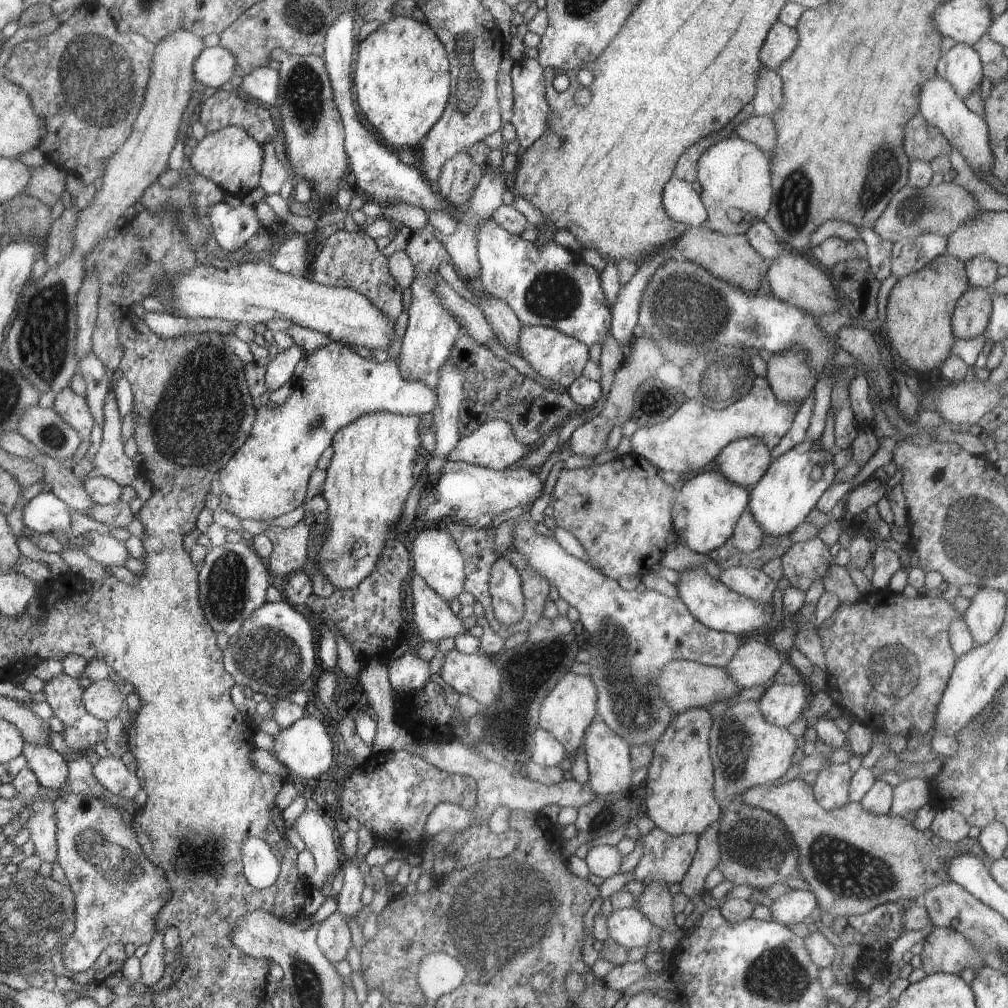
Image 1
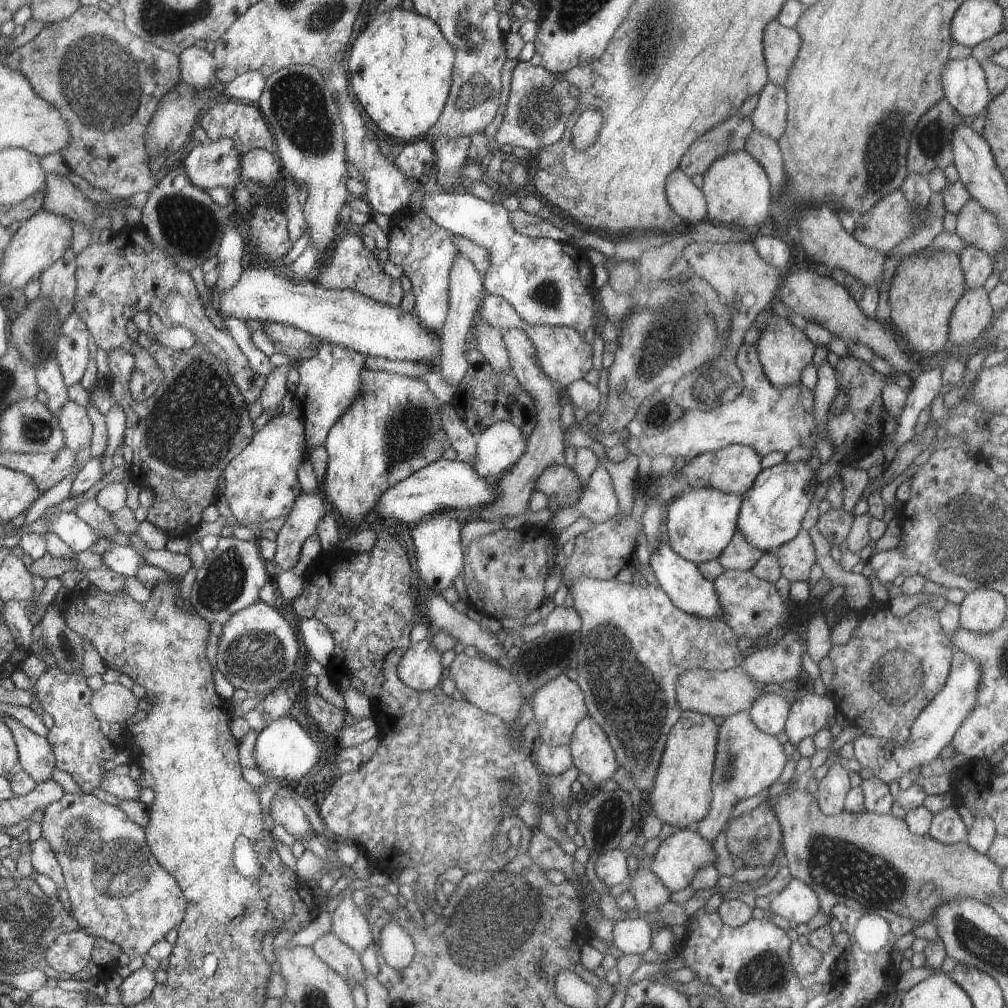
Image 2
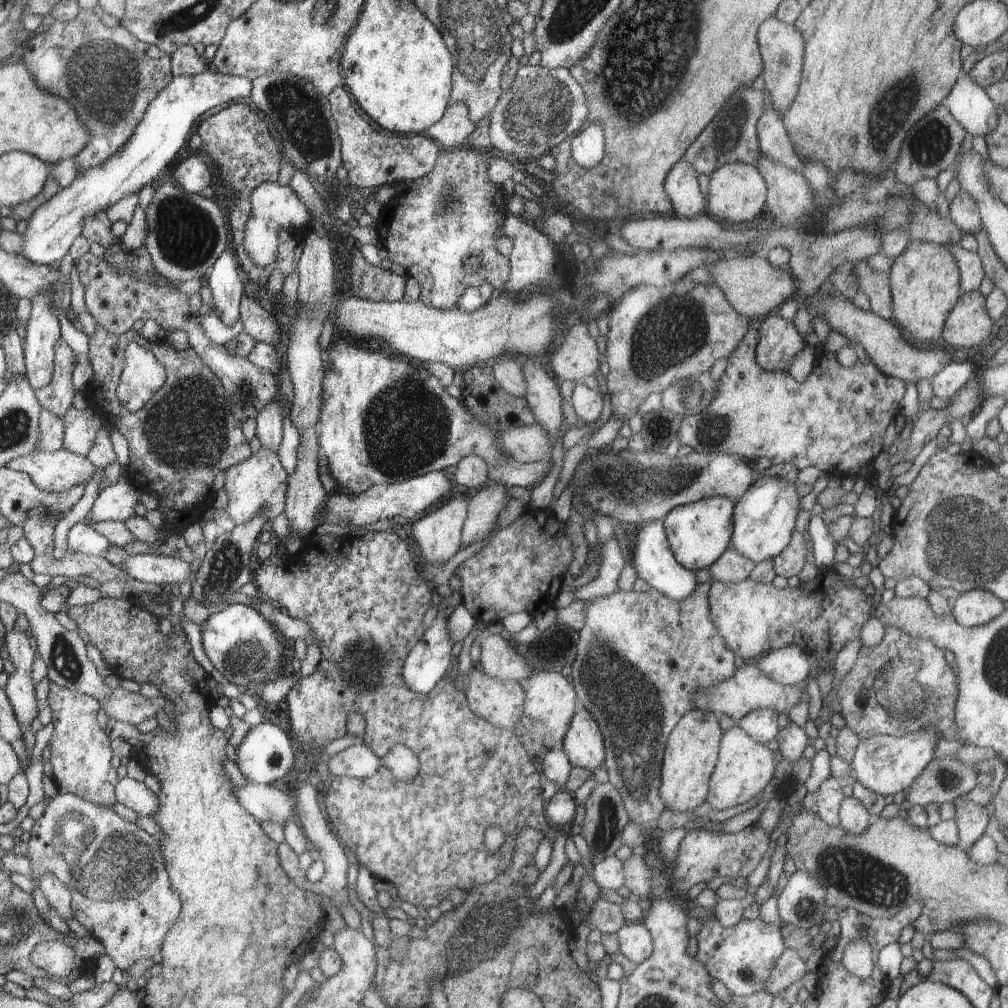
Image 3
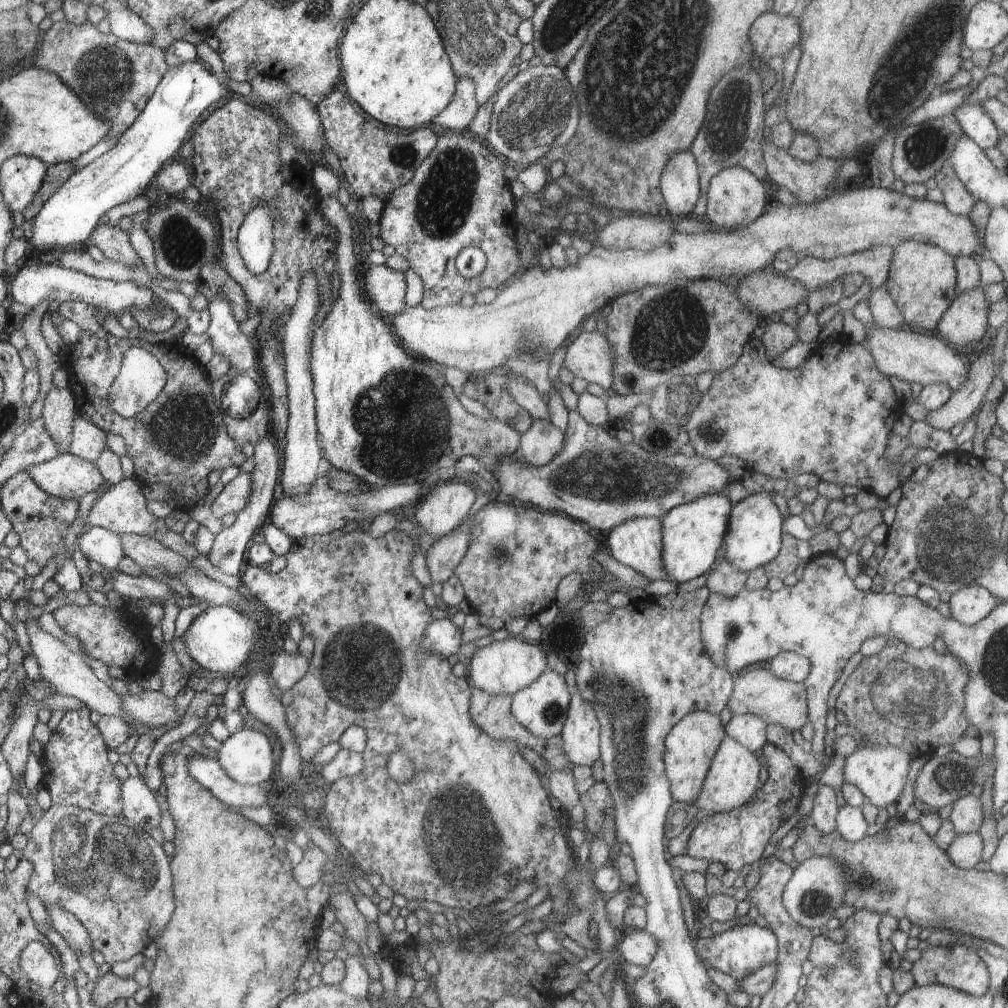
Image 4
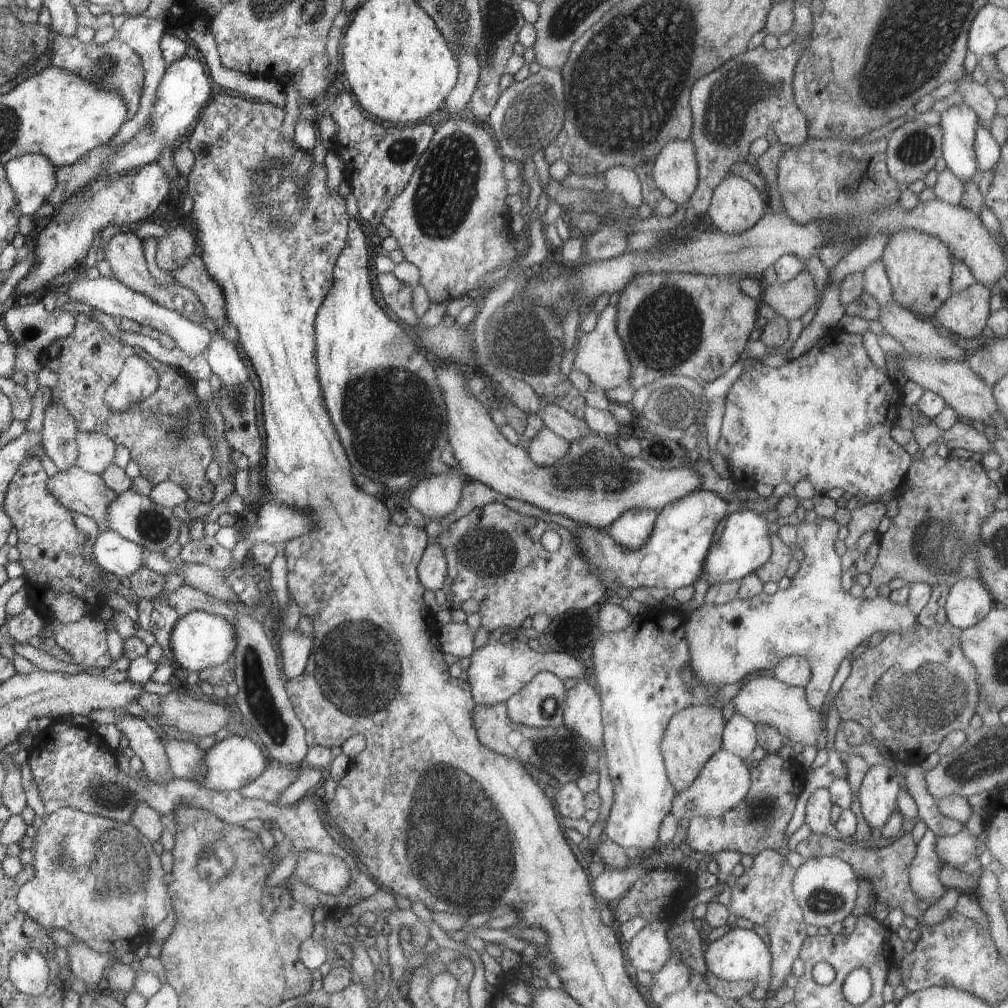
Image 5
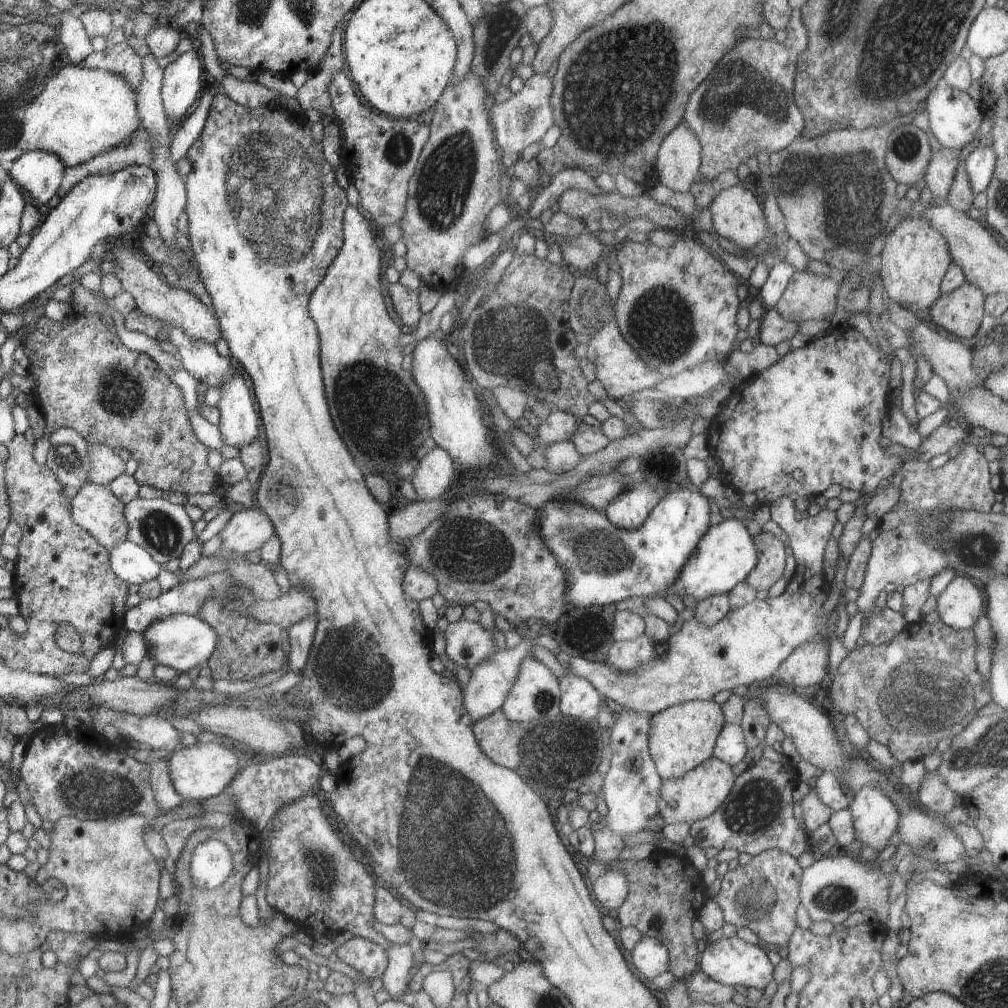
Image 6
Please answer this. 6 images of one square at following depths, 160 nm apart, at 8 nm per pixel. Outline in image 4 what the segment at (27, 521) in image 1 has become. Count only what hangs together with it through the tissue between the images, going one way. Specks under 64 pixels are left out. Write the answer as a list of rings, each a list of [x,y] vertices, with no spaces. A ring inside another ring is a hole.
[[[91,527],[78,540],[80,550],[90,560],[102,564],[108,571],[118,568],[125,556],[125,546],[119,534],[102,527]]]

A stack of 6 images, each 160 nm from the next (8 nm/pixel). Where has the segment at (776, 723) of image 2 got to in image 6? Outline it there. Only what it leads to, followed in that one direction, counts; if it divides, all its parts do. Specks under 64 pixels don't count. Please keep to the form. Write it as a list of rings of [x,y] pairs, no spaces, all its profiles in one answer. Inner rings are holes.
[[[726,723],[716,740],[713,758],[718,758],[733,767],[744,760],[747,751],[742,727]]]

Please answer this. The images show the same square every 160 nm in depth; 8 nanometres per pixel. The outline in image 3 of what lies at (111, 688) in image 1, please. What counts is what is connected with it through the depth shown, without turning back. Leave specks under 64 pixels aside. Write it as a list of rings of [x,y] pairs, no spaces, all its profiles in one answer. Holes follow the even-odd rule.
[[[123,687],[112,690],[109,697],[100,704],[108,718],[134,726],[147,718],[156,717],[156,713],[162,708],[159,701]]]

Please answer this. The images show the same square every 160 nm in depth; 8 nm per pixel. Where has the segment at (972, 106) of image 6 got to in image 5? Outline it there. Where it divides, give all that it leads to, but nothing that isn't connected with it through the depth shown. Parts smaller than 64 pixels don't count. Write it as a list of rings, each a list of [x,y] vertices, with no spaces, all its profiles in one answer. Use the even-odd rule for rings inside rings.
[[[963,102],[941,113],[938,125],[943,132],[942,155],[947,167],[964,183],[977,177],[974,145],[978,121],[976,112]]]

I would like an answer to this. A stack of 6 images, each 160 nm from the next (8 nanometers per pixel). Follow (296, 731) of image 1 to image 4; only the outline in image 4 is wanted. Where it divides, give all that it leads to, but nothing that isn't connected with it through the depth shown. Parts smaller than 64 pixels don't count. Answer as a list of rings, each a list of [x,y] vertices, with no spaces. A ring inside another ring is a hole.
[[[242,729],[232,733],[217,751],[217,761],[234,782],[241,785],[261,785],[271,780],[274,756],[266,730]]]

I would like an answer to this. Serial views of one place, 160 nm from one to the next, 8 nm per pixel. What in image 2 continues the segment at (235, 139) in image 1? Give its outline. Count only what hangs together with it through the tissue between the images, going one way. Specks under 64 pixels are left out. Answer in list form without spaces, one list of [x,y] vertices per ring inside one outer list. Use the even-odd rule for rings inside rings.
[[[220,139],[193,147],[182,163],[194,186],[205,191],[223,186],[233,194],[241,181],[241,156],[232,139]]]

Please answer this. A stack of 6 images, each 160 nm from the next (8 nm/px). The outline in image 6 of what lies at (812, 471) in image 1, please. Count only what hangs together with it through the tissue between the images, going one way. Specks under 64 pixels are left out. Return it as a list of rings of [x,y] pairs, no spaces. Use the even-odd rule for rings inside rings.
[[[735,518],[723,520],[717,526],[710,526],[708,532],[702,536],[700,544],[696,546],[696,552],[692,552],[692,556],[684,564],[682,576],[678,576],[678,580],[674,582],[674,588],[680,597],[690,596],[695,601],[729,593],[740,582],[745,581],[756,564],[758,552],[748,526],[744,526],[742,520]]]

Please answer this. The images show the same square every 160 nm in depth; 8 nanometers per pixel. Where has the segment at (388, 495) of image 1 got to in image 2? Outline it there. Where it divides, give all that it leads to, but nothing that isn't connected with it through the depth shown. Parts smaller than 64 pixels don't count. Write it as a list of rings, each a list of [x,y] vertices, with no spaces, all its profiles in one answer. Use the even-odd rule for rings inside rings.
[[[363,366],[361,381],[361,395],[346,412],[342,413],[323,444],[329,459],[321,486],[325,488],[326,496],[340,521],[357,524],[352,528],[359,530],[364,528],[362,525],[364,516],[375,510],[378,501],[389,488],[420,471],[430,462],[437,461],[450,446],[446,428],[436,428],[440,400],[432,394],[424,379],[388,371],[374,371]]]

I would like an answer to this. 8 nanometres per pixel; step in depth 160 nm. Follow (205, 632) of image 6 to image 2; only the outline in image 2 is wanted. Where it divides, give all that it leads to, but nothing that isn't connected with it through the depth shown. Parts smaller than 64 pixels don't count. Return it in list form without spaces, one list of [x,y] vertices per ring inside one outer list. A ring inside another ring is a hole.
[[[258,600],[235,612],[222,627],[217,651],[217,667],[235,689],[254,692],[263,697],[280,689],[280,680],[292,676],[298,660],[296,630],[278,614],[276,607]]]

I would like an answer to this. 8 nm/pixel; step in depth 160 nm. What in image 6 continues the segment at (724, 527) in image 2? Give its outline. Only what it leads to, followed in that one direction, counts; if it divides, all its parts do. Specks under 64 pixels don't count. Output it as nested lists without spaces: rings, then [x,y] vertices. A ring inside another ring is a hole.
[[[692,490],[665,494],[638,530],[617,528],[604,512],[580,502],[546,502],[538,512],[540,536],[569,574],[566,600],[574,608],[608,606],[626,598],[641,600],[674,586],[684,564],[710,528],[709,498]]]

